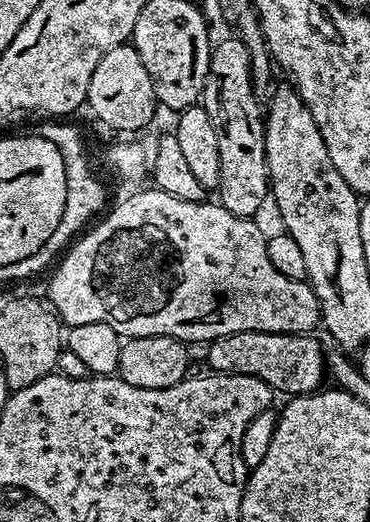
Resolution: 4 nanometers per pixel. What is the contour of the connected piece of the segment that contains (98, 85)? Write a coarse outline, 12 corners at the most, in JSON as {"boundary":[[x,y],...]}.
{"boundary":[[135,47],[98,61],[86,103],[106,126],[140,131],[158,104]]}

